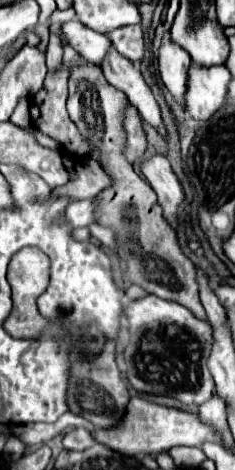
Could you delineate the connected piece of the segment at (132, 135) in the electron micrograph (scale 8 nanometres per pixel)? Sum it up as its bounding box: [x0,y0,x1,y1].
[123,106,147,164]

